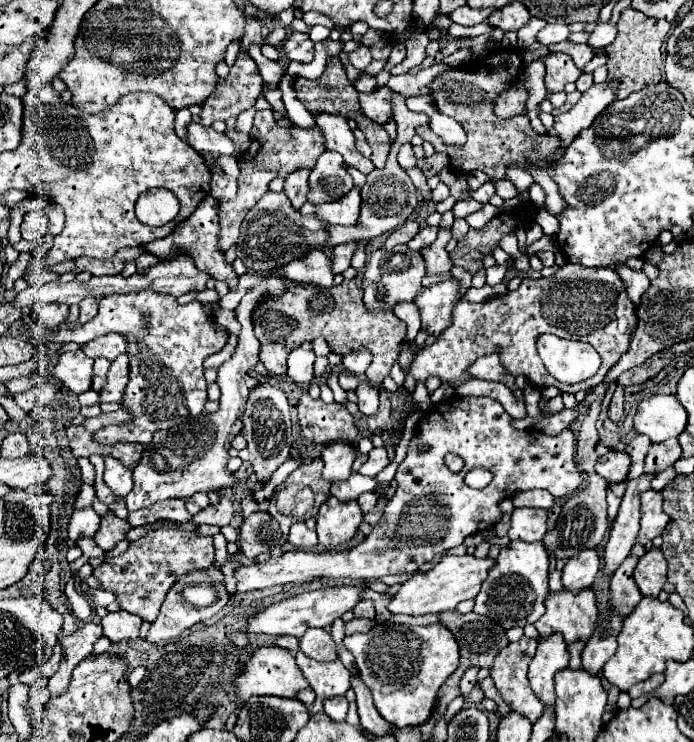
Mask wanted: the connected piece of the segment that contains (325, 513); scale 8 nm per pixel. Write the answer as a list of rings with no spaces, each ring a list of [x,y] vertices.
[[[328,498],[316,516],[318,542],[324,548],[334,548],[346,544],[354,538],[362,522],[362,510],[356,500],[352,504],[340,504],[336,498]]]

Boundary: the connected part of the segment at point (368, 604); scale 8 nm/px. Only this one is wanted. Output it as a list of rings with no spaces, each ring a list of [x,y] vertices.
[[[362,600],[356,608],[354,608],[354,617],[355,618],[375,618],[375,609],[371,601]]]

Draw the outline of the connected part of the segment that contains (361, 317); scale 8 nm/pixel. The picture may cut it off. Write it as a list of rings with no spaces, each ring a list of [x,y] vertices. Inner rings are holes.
[[[344,280],[332,288],[322,288],[318,284],[298,284],[288,282],[282,296],[262,298],[252,312],[254,334],[260,342],[260,362],[270,374],[286,374],[288,354],[302,342],[312,342],[322,336],[330,350],[346,356],[354,350],[368,348],[372,354],[372,364],[366,370],[366,380],[372,386],[382,386],[382,380],[390,374],[390,368],[398,360],[400,346],[406,338],[406,322],[402,322],[392,312],[368,312],[362,304],[362,290],[354,280]]]

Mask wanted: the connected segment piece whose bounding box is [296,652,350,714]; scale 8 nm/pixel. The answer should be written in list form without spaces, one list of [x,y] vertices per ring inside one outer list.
[[[296,652],[296,662],[316,692],[316,702],[310,708],[310,714],[320,712],[326,698],[342,696],[350,688],[350,672],[340,660],[318,662],[308,658],[304,652]]]

